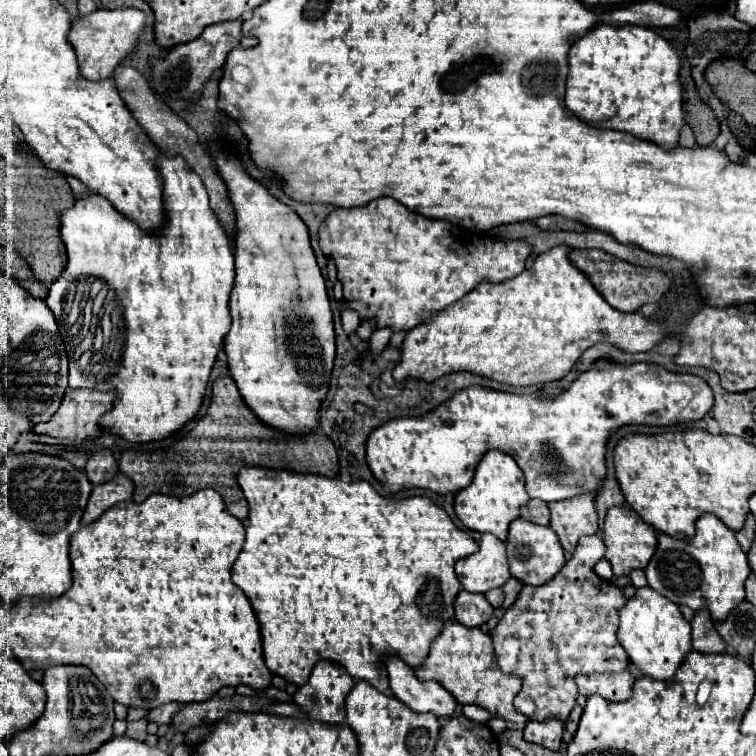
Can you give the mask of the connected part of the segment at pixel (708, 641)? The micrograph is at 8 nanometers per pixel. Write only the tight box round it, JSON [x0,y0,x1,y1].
[692,611,726,653]

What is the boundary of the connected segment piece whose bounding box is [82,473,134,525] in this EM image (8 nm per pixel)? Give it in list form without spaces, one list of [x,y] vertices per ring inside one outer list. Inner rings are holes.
[[[122,473],[114,475],[114,479],[110,479],[110,483],[94,485],[86,511],[82,515],[82,525],[96,521],[106,509],[116,505],[118,501],[128,501],[132,497],[132,493],[134,493],[134,483]]]

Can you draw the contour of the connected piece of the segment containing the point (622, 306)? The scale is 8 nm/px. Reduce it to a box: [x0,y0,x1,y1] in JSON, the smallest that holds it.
[570,249,670,313]

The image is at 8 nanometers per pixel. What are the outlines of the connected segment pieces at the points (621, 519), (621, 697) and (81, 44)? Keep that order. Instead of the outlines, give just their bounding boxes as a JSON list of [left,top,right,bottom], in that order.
[[604,505,658,575],[578,669,634,701],[70,7,146,81]]

